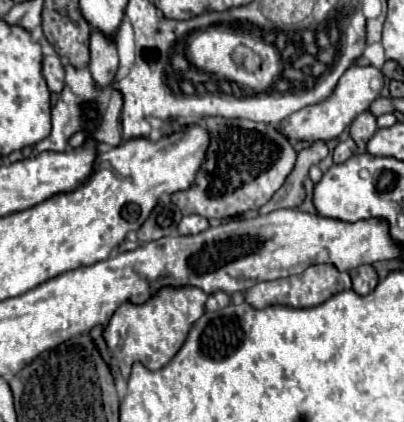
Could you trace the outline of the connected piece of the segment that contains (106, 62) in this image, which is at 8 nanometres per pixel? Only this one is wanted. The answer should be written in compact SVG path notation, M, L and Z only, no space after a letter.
M92 29L90 35L90 73L94 83L104 89L108 87L118 71L118 53L116 41L112 35L104 35L98 29Z

